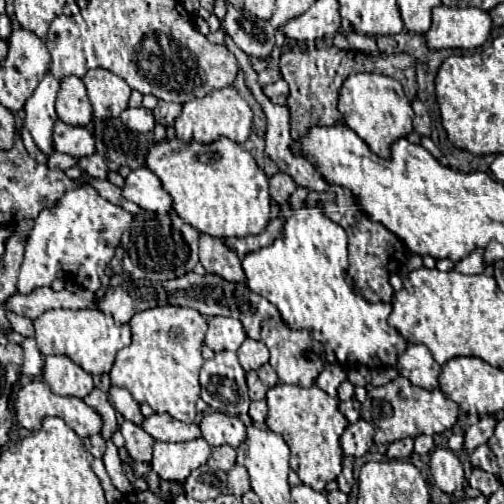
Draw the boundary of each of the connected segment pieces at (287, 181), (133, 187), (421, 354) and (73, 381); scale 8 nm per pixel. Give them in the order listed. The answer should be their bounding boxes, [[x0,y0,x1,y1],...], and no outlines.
[[269,173,297,205],[123,169,171,213],[397,343,441,389],[43,355,93,399]]

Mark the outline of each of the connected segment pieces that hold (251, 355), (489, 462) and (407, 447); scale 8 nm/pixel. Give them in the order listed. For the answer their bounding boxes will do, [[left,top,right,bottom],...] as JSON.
[[237,339,269,371],[469,445,497,475],[387,437,413,459]]

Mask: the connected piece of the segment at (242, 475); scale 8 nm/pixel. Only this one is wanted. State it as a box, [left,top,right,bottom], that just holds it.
[227,465,251,497]

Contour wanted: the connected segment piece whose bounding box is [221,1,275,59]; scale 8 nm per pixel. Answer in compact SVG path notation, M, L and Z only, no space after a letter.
M227 1L227 15L221 21L223 31L249 57L265 59L275 47L275 27L269 21L253 17L247 9L237 9Z

